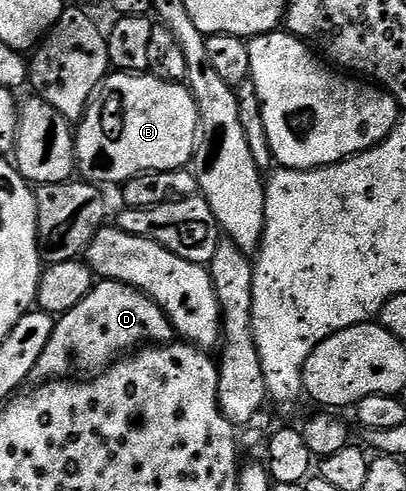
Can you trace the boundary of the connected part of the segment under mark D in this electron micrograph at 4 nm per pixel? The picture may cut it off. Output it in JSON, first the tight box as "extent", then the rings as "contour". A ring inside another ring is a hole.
{"extent":[31,280,174,383],"contour":[[[97,280],[89,293],[85,295],[68,313],[62,313],[54,327],[54,335],[50,335],[50,343],[46,343],[46,351],[42,351],[38,363],[34,363],[31,380],[36,383],[59,381],[61,379],[91,379],[105,373],[115,361],[120,360],[129,351],[149,343],[168,343],[173,340],[174,330],[168,316],[160,310],[152,298],[126,283]]]}

